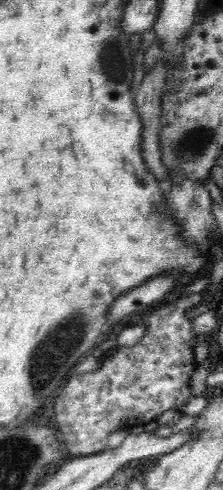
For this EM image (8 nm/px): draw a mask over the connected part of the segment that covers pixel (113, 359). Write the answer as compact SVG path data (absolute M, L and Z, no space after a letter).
M180 301L151 311L144 326L143 338L133 347L119 346L114 352L104 354L100 370L89 374L73 372L62 385L62 391L54 401L54 418L72 457L81 458L100 453L106 447L108 436L117 429L138 425L152 428L159 415L168 410L180 412L188 402L188 383L197 362L194 360L192 324L188 316L180 311Z

